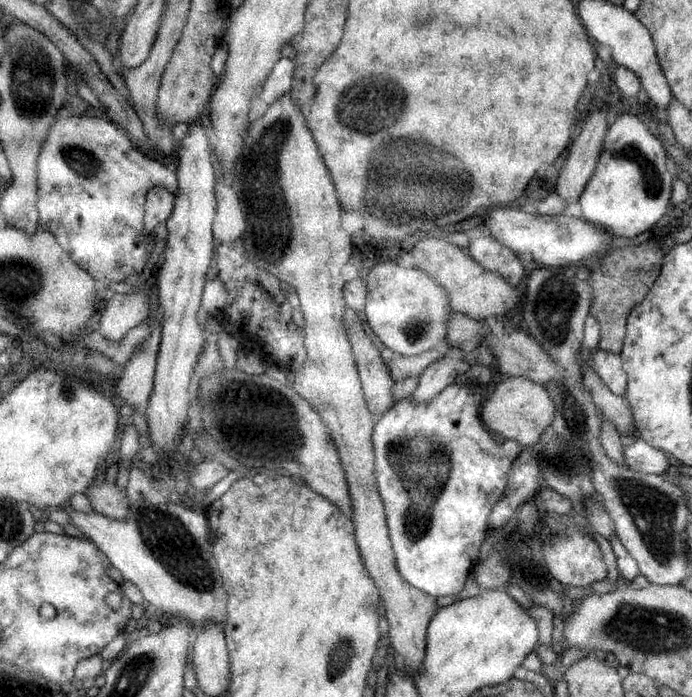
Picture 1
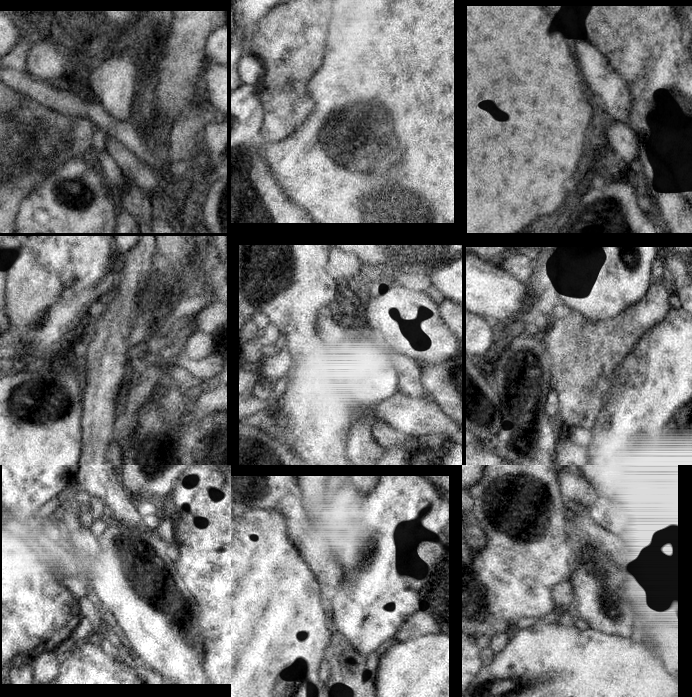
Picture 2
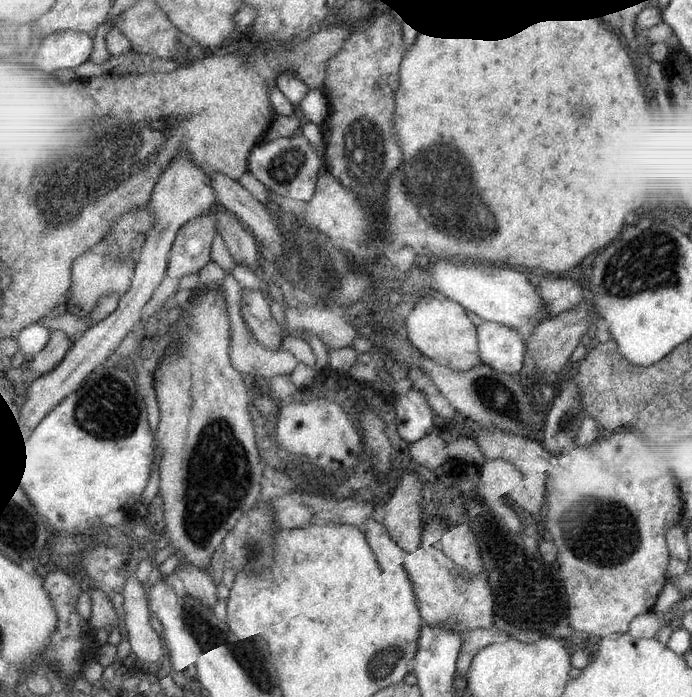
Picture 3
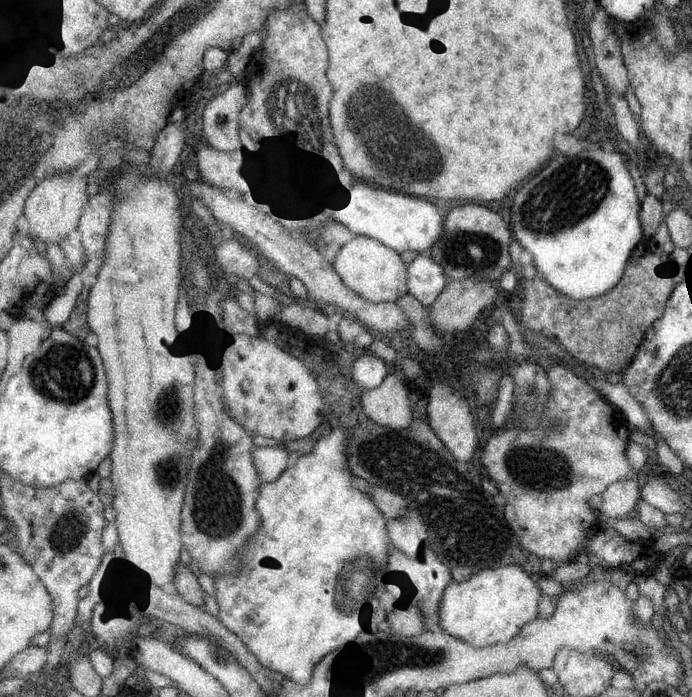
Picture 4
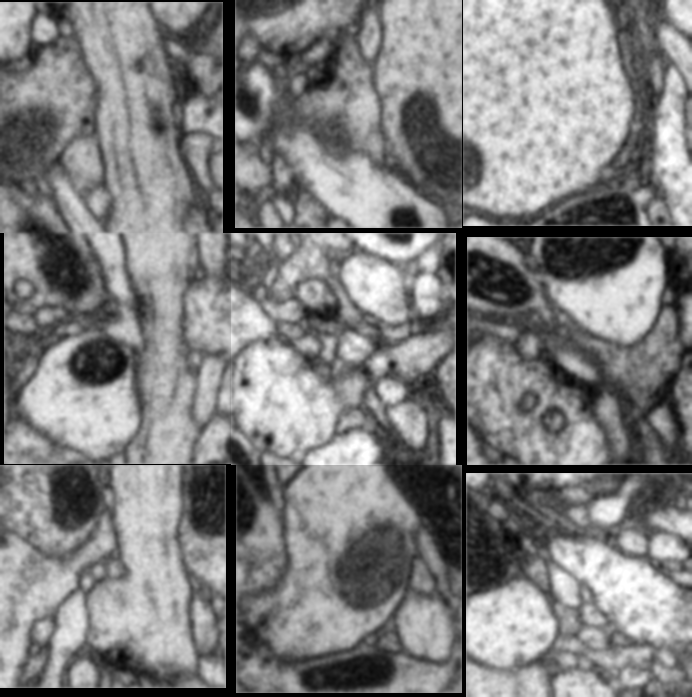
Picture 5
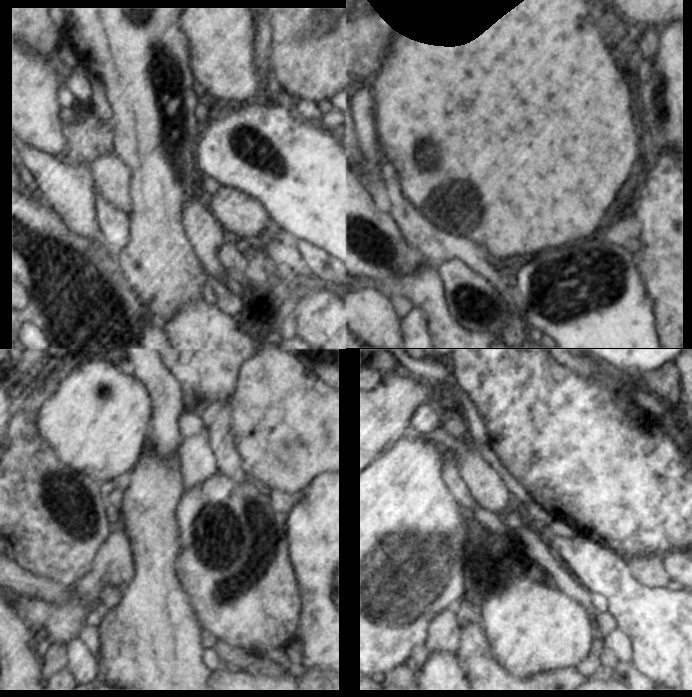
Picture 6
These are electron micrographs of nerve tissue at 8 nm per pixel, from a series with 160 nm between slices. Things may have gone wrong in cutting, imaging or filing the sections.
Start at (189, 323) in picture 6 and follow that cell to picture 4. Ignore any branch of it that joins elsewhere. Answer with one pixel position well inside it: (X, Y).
(236, 321)

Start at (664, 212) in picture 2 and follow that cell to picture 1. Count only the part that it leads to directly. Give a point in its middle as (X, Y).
(686, 128)

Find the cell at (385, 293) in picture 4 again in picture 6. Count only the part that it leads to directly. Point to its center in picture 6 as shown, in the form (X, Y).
(371, 316)

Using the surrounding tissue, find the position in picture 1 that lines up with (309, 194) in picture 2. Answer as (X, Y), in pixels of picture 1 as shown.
(339, 171)

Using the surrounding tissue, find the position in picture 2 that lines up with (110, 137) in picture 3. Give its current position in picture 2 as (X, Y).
(46, 125)

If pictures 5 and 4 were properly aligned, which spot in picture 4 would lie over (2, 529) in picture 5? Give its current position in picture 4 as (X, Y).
(4, 551)

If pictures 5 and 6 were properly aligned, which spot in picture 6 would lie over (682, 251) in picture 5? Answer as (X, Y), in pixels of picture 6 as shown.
(675, 279)

